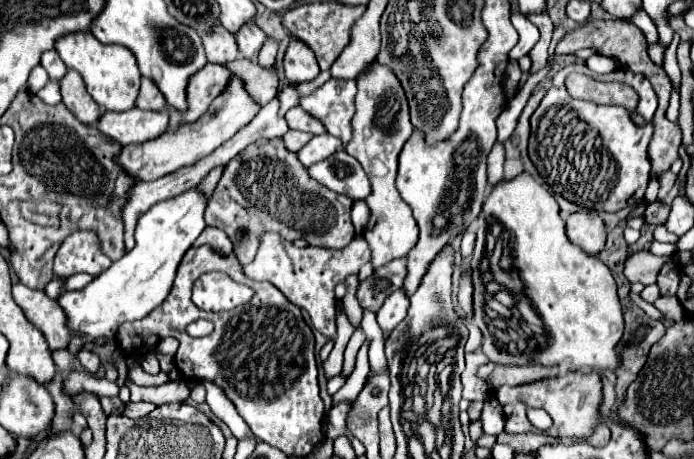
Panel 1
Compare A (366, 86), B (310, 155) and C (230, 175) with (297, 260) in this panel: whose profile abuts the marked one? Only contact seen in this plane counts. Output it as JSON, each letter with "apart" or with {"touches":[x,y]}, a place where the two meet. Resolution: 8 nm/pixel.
{"A":{"touches":[368,245]},"B":"apart","C":{"touches":[260,242]}}

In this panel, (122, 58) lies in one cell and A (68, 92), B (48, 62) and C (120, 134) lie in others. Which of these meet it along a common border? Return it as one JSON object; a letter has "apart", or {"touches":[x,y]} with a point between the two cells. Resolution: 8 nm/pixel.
{"A":{"touches":[87,89]},"B":{"touches":[61,59]},"C":{"touches":[119,111]}}

